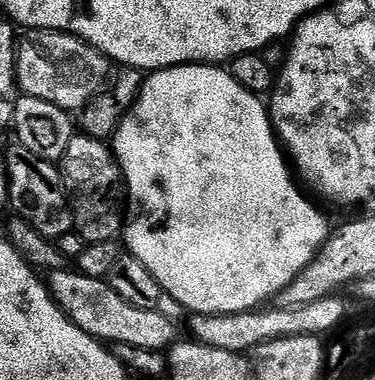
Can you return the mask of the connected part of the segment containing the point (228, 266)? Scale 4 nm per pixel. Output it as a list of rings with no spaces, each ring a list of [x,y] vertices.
[[[183,64],[177,68],[161,68],[160,71],[151,73],[140,88],[136,105],[122,118],[110,147],[116,153],[116,160],[124,171],[124,183],[129,197],[134,204],[136,200],[136,217],[127,221],[122,233],[123,243],[126,248],[128,243],[127,251],[130,255],[138,258],[138,262],[142,262],[142,266],[146,266],[146,270],[154,274],[161,289],[167,295],[169,292],[182,307],[189,308],[189,313],[250,312],[267,305],[271,296],[272,299],[279,297],[284,288],[290,286],[290,282],[294,282],[294,278],[298,278],[302,270],[306,270],[306,266],[329,238],[327,218],[300,193],[301,185],[294,179],[293,169],[282,151],[276,130],[272,127],[272,118],[265,101],[238,86],[231,71],[223,67],[215,64]]]

